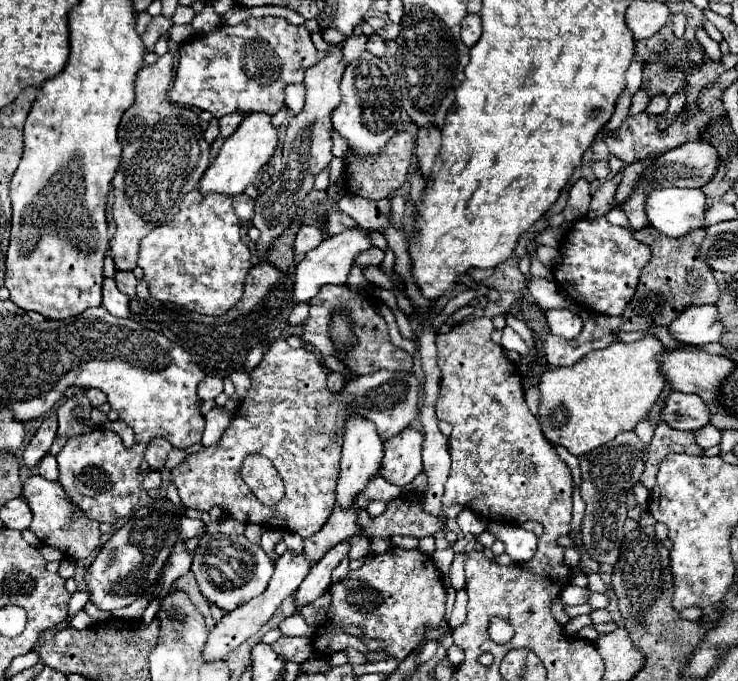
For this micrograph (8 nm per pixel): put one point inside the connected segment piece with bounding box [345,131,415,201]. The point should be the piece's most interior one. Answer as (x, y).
(376, 179)

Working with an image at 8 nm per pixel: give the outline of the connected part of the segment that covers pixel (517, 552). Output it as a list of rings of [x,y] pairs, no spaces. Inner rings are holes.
[[[493,521],[487,525],[487,531],[493,533],[505,545],[505,553],[513,559],[513,563],[525,563],[533,559],[537,551],[537,537],[531,531],[525,531],[517,525]]]

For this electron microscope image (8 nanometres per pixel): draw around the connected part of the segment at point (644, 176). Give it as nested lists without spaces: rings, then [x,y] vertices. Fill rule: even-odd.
[[[707,143],[681,145],[679,149],[671,149],[663,155],[659,155],[653,161],[653,165],[649,165],[641,173],[633,193],[623,201],[621,209],[629,219],[629,227],[633,231],[639,231],[639,229],[645,229],[649,225],[649,219],[647,219],[647,213],[645,213],[645,201],[647,201],[651,191],[657,191],[657,189],[663,189],[663,187],[681,187],[681,189],[685,189],[685,187],[703,187],[713,179],[713,175],[717,173],[717,167],[719,167],[719,153],[717,153],[715,147],[711,147]]]

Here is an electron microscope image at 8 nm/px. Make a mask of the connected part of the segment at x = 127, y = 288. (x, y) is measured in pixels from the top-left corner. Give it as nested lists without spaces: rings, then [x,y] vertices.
[[[117,271],[117,275],[115,275],[115,281],[117,281],[117,287],[119,287],[119,291],[123,291],[125,295],[129,295],[129,297],[135,297],[135,285],[137,285],[137,279],[135,279],[135,275],[131,273],[131,271]]]

